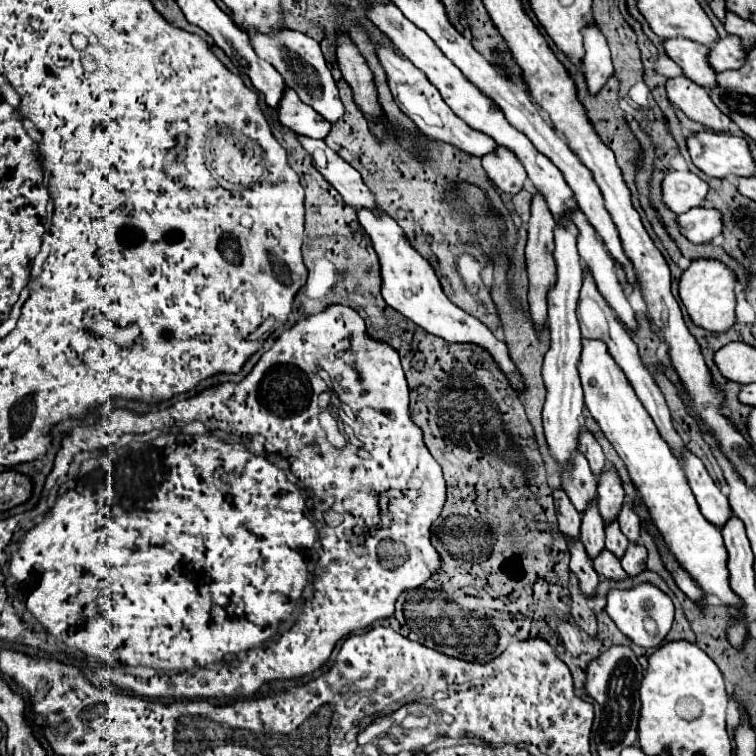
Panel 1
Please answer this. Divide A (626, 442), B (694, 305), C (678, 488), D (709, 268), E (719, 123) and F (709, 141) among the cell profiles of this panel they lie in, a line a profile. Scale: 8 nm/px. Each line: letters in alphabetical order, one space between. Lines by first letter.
A C
B D
E
F

